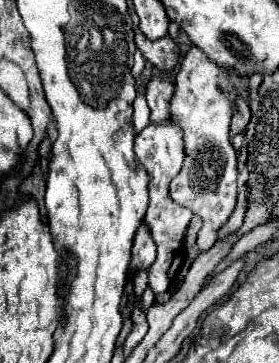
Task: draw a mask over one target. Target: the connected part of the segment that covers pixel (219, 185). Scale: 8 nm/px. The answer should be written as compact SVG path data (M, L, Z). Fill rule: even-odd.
M190 47L190 51L184 57L184 67L180 63L180 71L176 75L176 93L170 103L170 117L180 123L184 129L184 167L178 173L178 177L172 179L170 183L170 197L186 205L194 211L194 215L202 217L202 229L198 233L198 247L200 251L208 251L216 241L218 241L218 231L226 225L230 215L234 213L236 207L236 197L238 197L238 183L236 183L236 153L234 147L230 145L228 139L228 125L234 113L234 99L238 95L248 95L248 81L244 75L238 75L236 71L230 71L226 67L218 67L216 63L210 63L206 59L204 51L198 51L198 47Z

